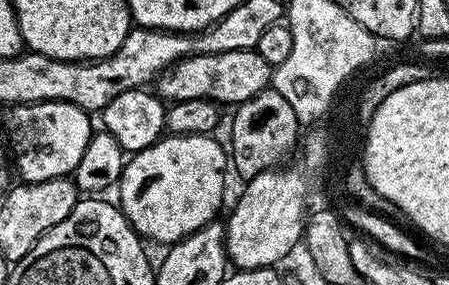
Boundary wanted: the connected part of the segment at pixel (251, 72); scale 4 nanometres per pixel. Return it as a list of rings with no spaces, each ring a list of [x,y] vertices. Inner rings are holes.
[[[255,49],[222,51],[221,53],[195,53],[176,62],[157,76],[154,92],[168,103],[177,101],[214,101],[221,106],[235,107],[246,99],[254,99],[258,91],[272,84],[273,66],[262,59]]]

